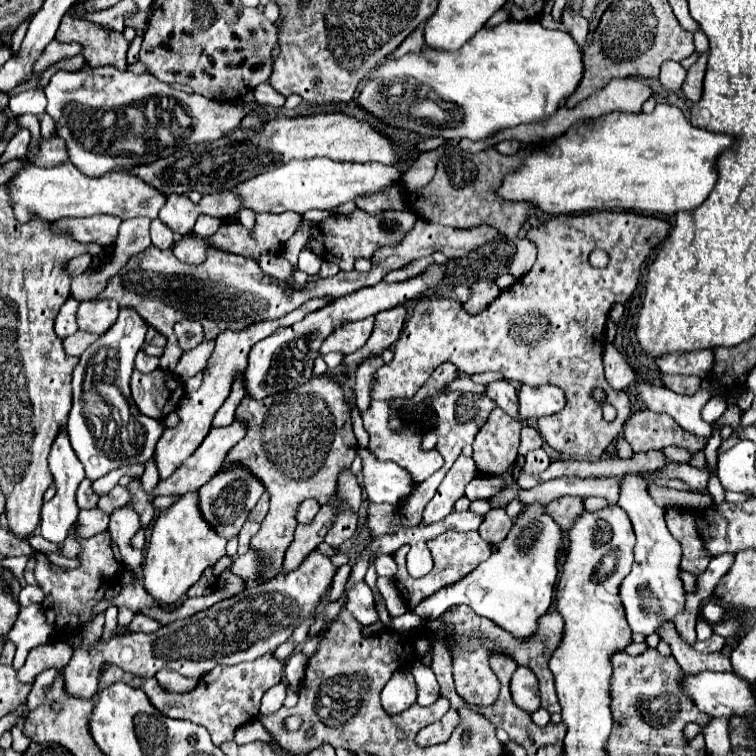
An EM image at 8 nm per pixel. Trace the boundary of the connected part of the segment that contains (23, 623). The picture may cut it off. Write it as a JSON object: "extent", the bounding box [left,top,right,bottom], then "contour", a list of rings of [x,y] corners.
{"extent":[8,604,54,670],"contour":[[[30,604],[20,610],[16,624],[8,632],[8,638],[16,644],[16,656],[14,656],[14,668],[20,670],[24,666],[24,660],[28,652],[34,646],[50,642],[54,636],[52,628],[46,624],[44,610],[40,604]]]}

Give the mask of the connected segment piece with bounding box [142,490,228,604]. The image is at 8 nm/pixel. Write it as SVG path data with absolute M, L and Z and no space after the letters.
M198 490L180 494L178 500L160 510L154 524L144 560L144 588L160 604L172 604L180 600L188 588L198 582L202 572L226 556L226 538L218 536L214 528L204 520L200 512Z

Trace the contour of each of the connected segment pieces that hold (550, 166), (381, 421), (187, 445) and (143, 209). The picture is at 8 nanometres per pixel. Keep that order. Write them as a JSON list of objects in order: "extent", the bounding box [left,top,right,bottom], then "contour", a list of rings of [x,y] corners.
[{"extent":[498,104,736,216],"contour":[[[658,104],[652,114],[638,112],[612,112],[592,120],[592,124],[574,124],[564,136],[554,138],[546,148],[534,152],[524,160],[524,168],[508,174],[502,180],[498,194],[504,200],[530,202],[532,206],[560,216],[580,214],[590,210],[626,210],[638,214],[676,214],[700,206],[708,192],[718,182],[718,158],[724,150],[736,142],[728,134],[716,134],[704,128],[696,128],[684,116],[684,112],[670,104]]]},{"extent":[362,400,442,486],"contour":[[[374,400],[368,408],[368,412],[362,414],[364,418],[364,428],[370,436],[370,444],[368,444],[368,450],[372,452],[372,456],[376,460],[384,460],[384,462],[396,462],[398,466],[402,466],[404,470],[410,472],[412,480],[416,480],[416,486],[426,480],[428,476],[432,476],[440,466],[442,466],[442,456],[436,448],[432,450],[424,450],[422,448],[422,432],[418,430],[418,426],[414,424],[408,424],[408,422],[402,422],[404,426],[400,430],[392,430],[388,424],[390,424],[390,414],[392,414],[392,408],[386,400]]]},{"extent":[156,298,330,480],"contour":[[[314,298],[314,300],[308,300],[304,302],[300,308],[288,312],[286,316],[278,318],[278,320],[262,320],[262,322],[254,322],[250,324],[248,328],[244,330],[238,330],[238,332],[232,332],[232,330],[224,330],[220,332],[220,336],[216,338],[216,348],[208,360],[208,366],[206,366],[206,374],[204,374],[204,382],[202,386],[196,390],[196,392],[190,392],[184,396],[184,400],[180,402],[180,408],[176,410],[176,414],[180,416],[180,424],[176,428],[166,428],[164,436],[160,438],[160,444],[156,444],[156,468],[160,472],[160,480],[166,480],[170,478],[182,464],[186,458],[190,458],[194,454],[194,450],[202,444],[202,440],[206,438],[208,430],[210,430],[210,422],[212,422],[212,416],[218,412],[218,408],[224,404],[224,400],[228,398],[230,394],[230,384],[236,376],[236,372],[242,372],[246,368],[246,362],[248,362],[248,352],[250,348],[264,340],[266,336],[270,336],[272,332],[276,332],[278,328],[282,326],[290,326],[294,322],[300,322],[308,312],[314,312],[314,310],[320,310],[322,306],[326,306],[330,300],[320,300],[320,298]]]},{"extent":[8,162,166,222],"contour":[[[66,162],[64,166],[56,168],[40,168],[28,164],[18,174],[14,174],[8,184],[10,184],[8,192],[14,204],[14,214],[16,220],[20,222],[30,220],[32,214],[38,214],[42,220],[48,222],[72,216],[94,216],[94,214],[112,214],[122,220],[148,216],[154,220],[160,208],[166,204],[166,196],[162,192],[156,192],[156,188],[152,188],[132,172],[124,170],[108,172],[108,176],[92,178],[82,170],[78,170],[72,162]]]}]

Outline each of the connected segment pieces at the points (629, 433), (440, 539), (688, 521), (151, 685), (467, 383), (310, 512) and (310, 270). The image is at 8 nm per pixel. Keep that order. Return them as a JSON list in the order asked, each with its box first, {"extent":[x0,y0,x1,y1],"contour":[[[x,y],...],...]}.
[{"extent":[624,410,708,452],"contour":[[[636,410],[624,424],[624,438],[634,452],[662,450],[666,446],[682,446],[690,450],[704,450],[708,440],[682,430],[668,414],[650,410]]]},{"extent":[392,530,492,608],"contour":[[[472,530],[472,532],[447,531],[432,538],[432,540],[428,540],[426,544],[428,544],[428,550],[432,552],[434,568],[432,568],[430,574],[426,574],[424,578],[418,578],[418,580],[410,578],[410,574],[406,572],[406,560],[404,560],[404,556],[406,556],[406,552],[409,551],[410,547],[402,546],[400,550],[396,550],[396,552],[392,554],[392,558],[394,558],[396,564],[398,564],[398,574],[394,576],[394,582],[396,582],[400,594],[404,596],[404,600],[406,600],[406,604],[408,604],[410,608],[416,606],[420,600],[432,596],[432,594],[438,592],[440,588],[450,586],[450,584],[462,580],[464,576],[468,576],[468,574],[470,574],[484,558],[488,558],[490,552],[492,552],[492,545],[480,538],[476,530]]]},{"extent":[664,506,712,576],"contour":[[[670,506],[666,508],[664,514],[666,514],[668,530],[672,532],[676,540],[680,540],[682,550],[684,550],[680,568],[698,576],[700,572],[706,570],[712,558],[708,556],[708,550],[704,546],[704,536],[698,532],[698,526],[696,526],[698,510],[684,510],[684,508]]]},{"extent":[98,654,284,746],"contour":[[[272,654],[268,656],[260,656],[260,660],[254,662],[244,662],[238,666],[224,666],[224,668],[214,668],[212,672],[208,672],[204,678],[200,678],[198,686],[192,692],[184,692],[184,694],[176,694],[176,692],[164,692],[158,684],[156,678],[140,678],[136,674],[128,674],[118,666],[110,666],[102,676],[100,676],[100,684],[98,684],[98,692],[102,688],[112,686],[114,682],[128,682],[134,688],[142,688],[146,692],[146,696],[150,698],[150,702],[164,714],[170,718],[184,718],[184,720],[192,720],[196,724],[204,724],[212,736],[212,742],[216,746],[220,746],[222,742],[232,740],[234,730],[242,724],[246,724],[248,720],[258,716],[260,710],[260,700],[264,696],[264,692],[268,688],[272,688],[274,684],[278,684],[282,680],[282,666],[284,662],[272,658]]]},{"extent":[445,377,486,394],"contour":[[[459,377],[449,383],[445,388],[445,392],[450,391],[461,391],[461,392],[472,392],[483,394],[485,392],[486,386],[482,384],[474,383],[469,377]]]},{"extent":[298,498,320,524],"contour":[[[314,498],[304,500],[298,508],[298,522],[304,522],[304,524],[312,522],[312,518],[318,514],[318,510],[320,510],[320,504]]]},{"extent":[298,246,322,276],"contour":[[[308,246],[302,248],[300,260],[298,260],[298,268],[300,268],[300,270],[304,270],[308,276],[316,276],[318,270],[320,270],[320,262],[322,262],[322,260],[320,260]]]}]

